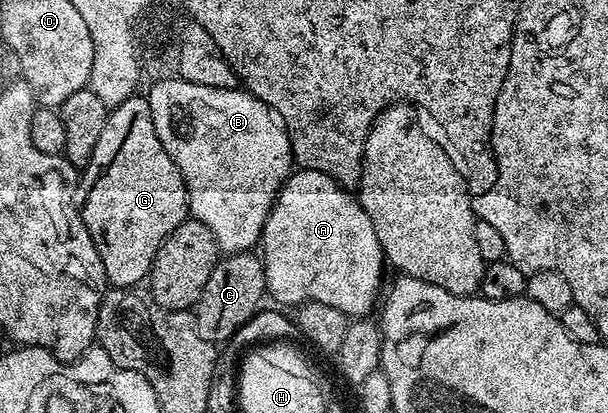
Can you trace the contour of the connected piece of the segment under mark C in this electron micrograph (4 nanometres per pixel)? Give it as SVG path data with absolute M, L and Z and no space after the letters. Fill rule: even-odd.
M240 251L238 255L226 254L218 258L211 277L207 277L207 285L203 285L201 300L195 308L199 337L214 345L226 344L258 312L262 306L261 298L266 298L266 295L265 265L256 254Z

